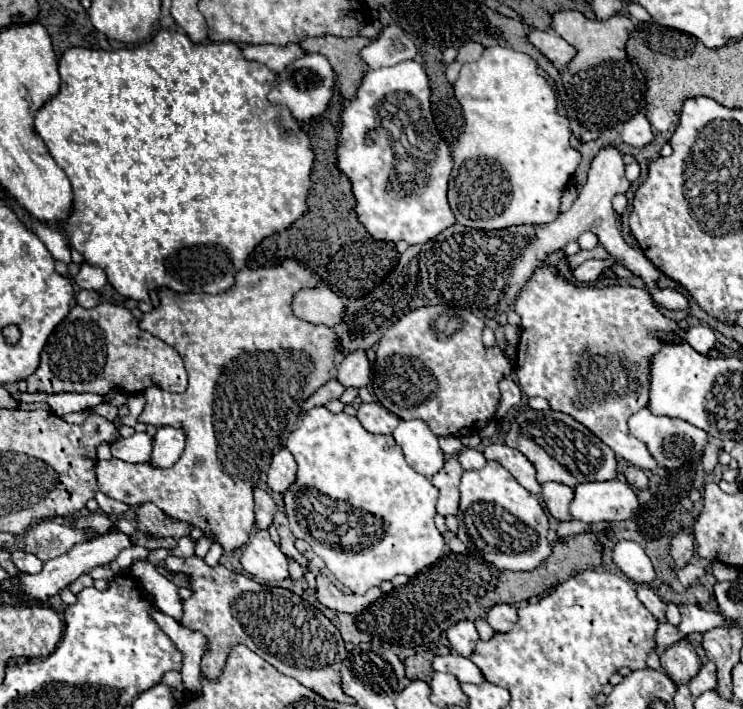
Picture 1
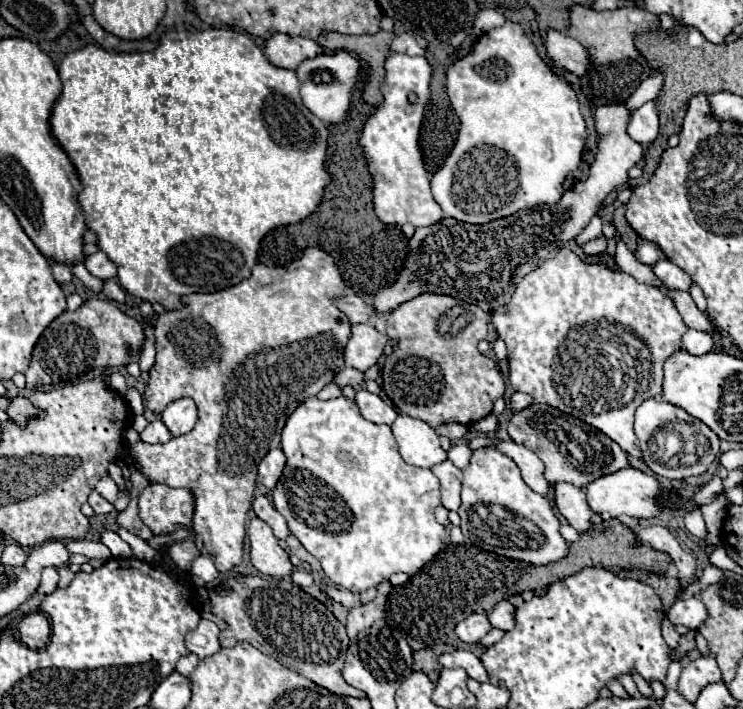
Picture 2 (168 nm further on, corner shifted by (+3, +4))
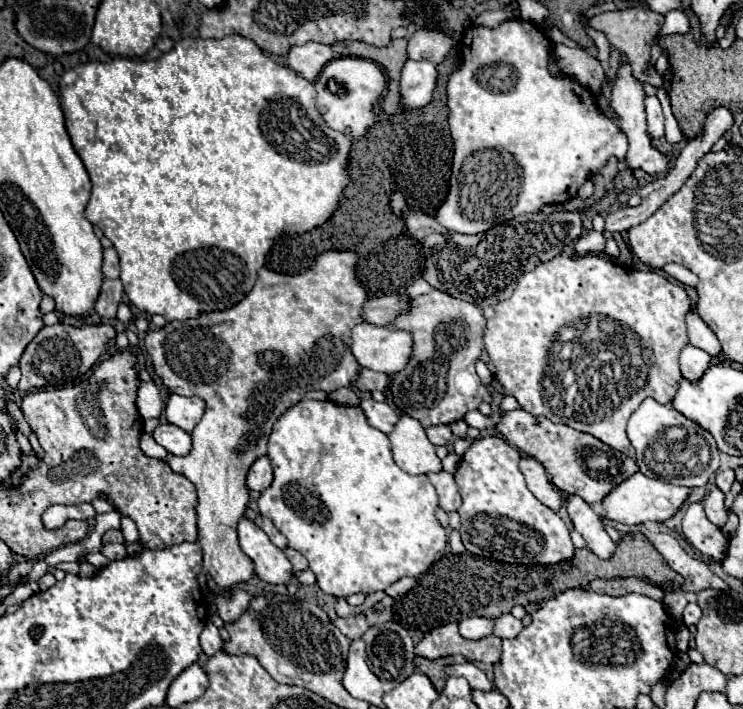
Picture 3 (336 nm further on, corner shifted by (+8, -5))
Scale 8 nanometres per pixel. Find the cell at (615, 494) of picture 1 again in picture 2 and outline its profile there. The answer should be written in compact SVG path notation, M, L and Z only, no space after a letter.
M623 468L615 474L601 476L595 482L591 482L587 488L587 502L593 512L597 514L609 514L613 518L619 518L623 514L633 516L633 518L655 518L661 508L659 508L659 496L661 496L661 484L655 476L645 474L637 468Z

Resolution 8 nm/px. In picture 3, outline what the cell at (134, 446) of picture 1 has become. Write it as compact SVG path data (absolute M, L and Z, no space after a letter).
M170 423L158 425L152 435L158 445L162 445L168 453L174 453L174 455L186 455L192 447L190 433L180 431L178 427L172 427Z

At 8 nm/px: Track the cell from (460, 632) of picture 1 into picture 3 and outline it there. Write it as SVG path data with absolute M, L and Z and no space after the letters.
M468 617L468 619L460 621L458 629L460 629L460 635L462 637L472 639L472 641L478 641L478 639L484 639L484 637L490 637L492 635L492 625L494 625L492 619Z

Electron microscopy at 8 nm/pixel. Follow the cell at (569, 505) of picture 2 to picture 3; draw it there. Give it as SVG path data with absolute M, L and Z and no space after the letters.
M570 495L566 501L566 509L574 529L584 537L588 549L600 559L608 559L616 549L616 543L604 531L602 517L592 509L592 505L588 505L578 495Z

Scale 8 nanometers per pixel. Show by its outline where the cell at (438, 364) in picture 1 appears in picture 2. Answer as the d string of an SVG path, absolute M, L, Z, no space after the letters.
M419 294L397 306L387 318L387 334L397 340L397 348L383 364L383 388L395 408L427 422L431 428L447 422L469 426L491 414L493 402L505 394L505 382L497 364L477 350L477 344L487 336L487 326L489 316L479 306L445 294Z

